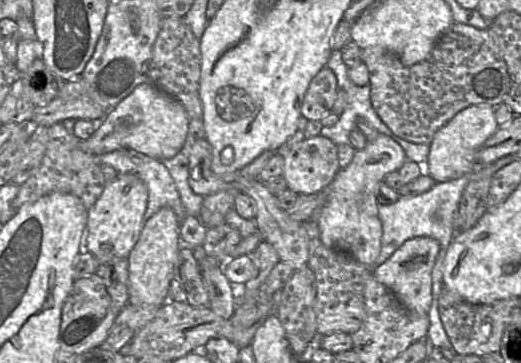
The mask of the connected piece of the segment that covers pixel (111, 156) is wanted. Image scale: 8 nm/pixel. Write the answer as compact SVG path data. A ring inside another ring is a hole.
M119 149L99 156L101 163L112 166L119 174L134 174L148 189L146 222L163 207L174 210L181 221L185 216L179 192L167 167L157 159L133 149Z

